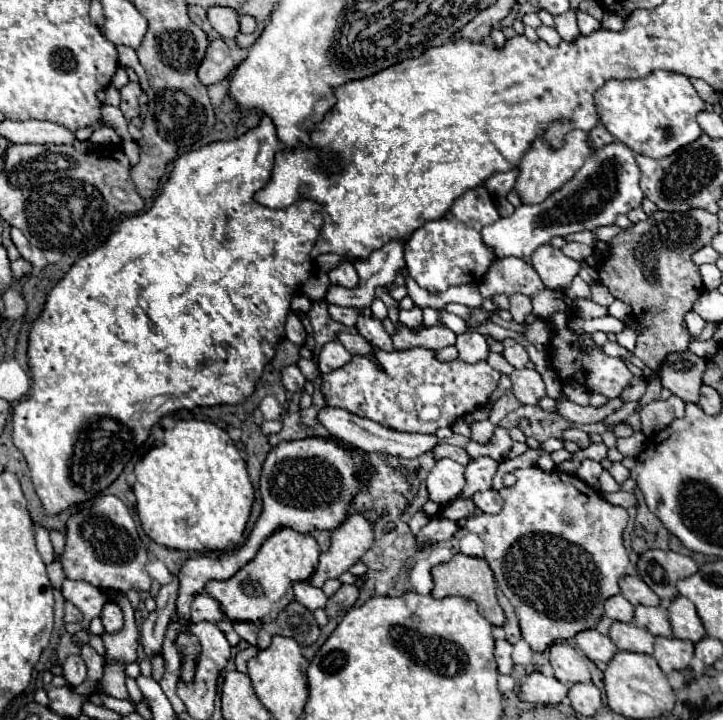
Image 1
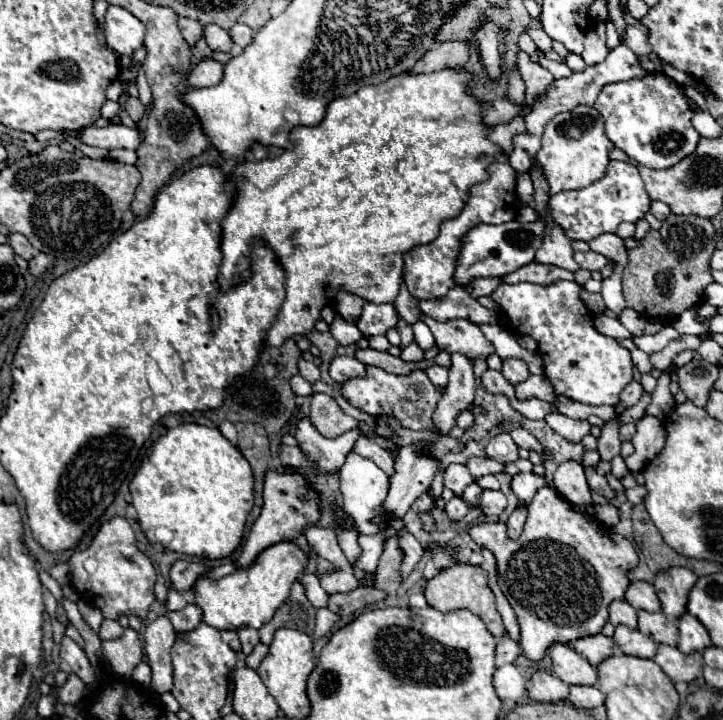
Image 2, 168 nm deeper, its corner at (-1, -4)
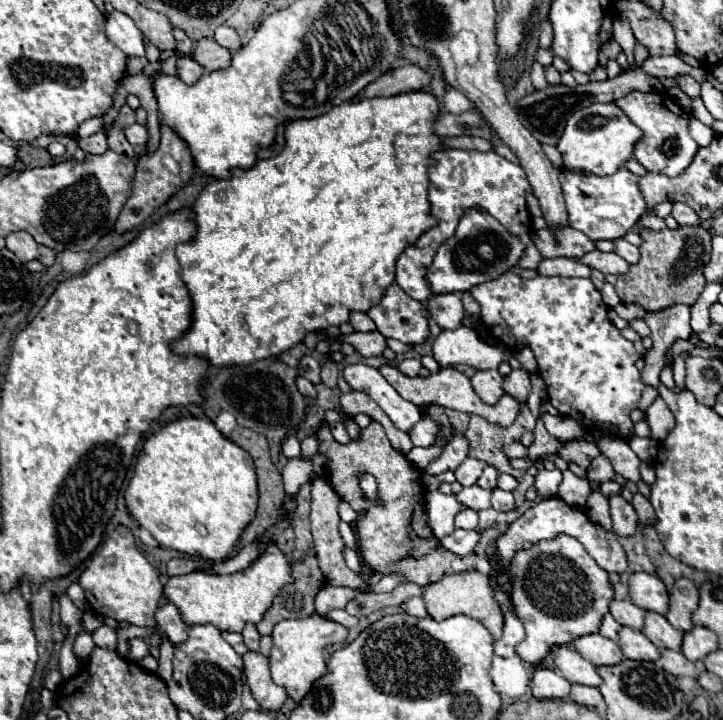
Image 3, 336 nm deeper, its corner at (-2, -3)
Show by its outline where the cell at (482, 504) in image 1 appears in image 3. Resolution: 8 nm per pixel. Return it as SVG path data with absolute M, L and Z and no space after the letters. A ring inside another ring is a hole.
M493 489L493 509L495 511L511 511L515 507L515 499L513 499L513 493L509 491L503 491L503 489Z

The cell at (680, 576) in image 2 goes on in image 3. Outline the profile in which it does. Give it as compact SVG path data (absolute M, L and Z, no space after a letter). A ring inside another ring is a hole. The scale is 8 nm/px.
M681 579L675 583L671 591L671 607L667 613L667 621L679 631L691 631L693 621L691 615L699 605L699 591L689 579Z

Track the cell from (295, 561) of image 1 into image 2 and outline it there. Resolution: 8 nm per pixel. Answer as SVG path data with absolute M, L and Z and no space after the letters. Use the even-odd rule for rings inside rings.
M284 540L262 550L250 568L236 570L220 580L198 580L198 584L194 584L194 602L204 610L204 622L218 630L238 630L244 626L258 630L270 622L274 612L286 602L290 596L290 586L304 574L306 566L308 554L298 544Z

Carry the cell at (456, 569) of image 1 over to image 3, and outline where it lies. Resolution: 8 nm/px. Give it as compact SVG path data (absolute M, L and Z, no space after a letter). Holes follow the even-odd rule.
M465 571L465 573L445 575L441 581L431 583L423 589L423 601L425 601L425 607L427 607L429 615L435 621L443 621L443 619L453 617L453 615L467 615L467 617L477 619L479 623L483 623L489 629L489 633L493 635L493 639L501 637L503 611L493 599L489 577L479 573L479 571Z

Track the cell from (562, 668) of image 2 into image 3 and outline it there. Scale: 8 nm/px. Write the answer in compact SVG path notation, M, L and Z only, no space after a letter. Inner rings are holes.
M561 645L561 647L553 647L551 657L555 661L555 669L571 683L583 683L589 687L599 687L601 685L601 677L597 675L597 667L593 663L589 663L587 659L583 659L573 647Z

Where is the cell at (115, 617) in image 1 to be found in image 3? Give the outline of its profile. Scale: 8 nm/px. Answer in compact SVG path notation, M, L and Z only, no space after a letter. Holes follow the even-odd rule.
M107 625L95 629L91 633L91 637L93 637L97 647L105 647L105 649L115 649L117 647L117 633L115 633L115 629L111 629Z

